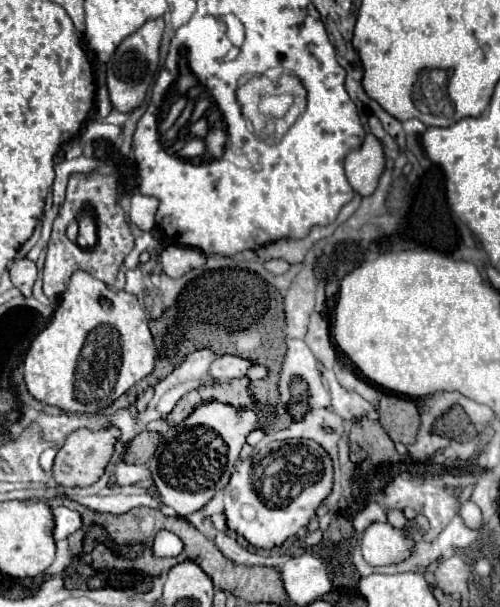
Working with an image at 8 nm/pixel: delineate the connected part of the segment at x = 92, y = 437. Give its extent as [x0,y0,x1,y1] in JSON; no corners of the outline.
[53,428,119,488]

